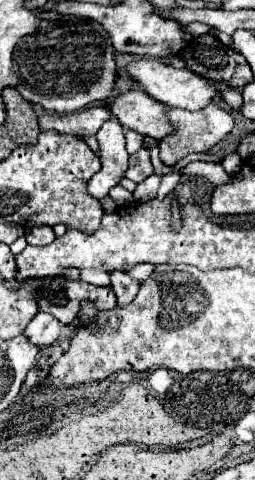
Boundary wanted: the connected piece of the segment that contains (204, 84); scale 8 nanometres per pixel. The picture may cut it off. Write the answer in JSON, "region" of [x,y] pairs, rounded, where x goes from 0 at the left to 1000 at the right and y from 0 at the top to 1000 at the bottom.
{"region":[[[545,123],[498,140],[506,156],[569,185],[576,198],[616,206],[624,215],[647,215],[655,223],[702,223],[733,231],[780,231],[812,223],[835,206],[867,206],[867,181],[851,173],[804,169],[804,160],[741,148],[741,144],[686,144],[671,135],[647,135],[616,123]]]}

